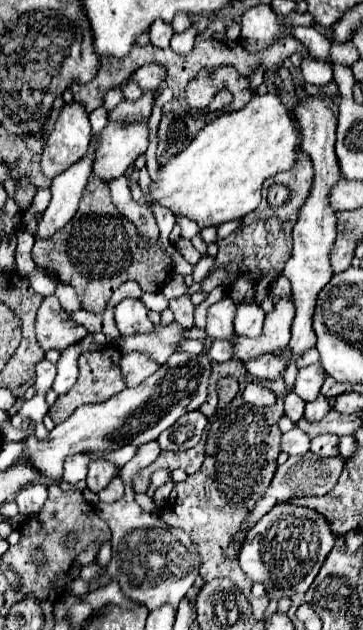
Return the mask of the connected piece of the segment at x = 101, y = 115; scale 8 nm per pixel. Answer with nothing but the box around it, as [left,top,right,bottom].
[89,106,109,134]

